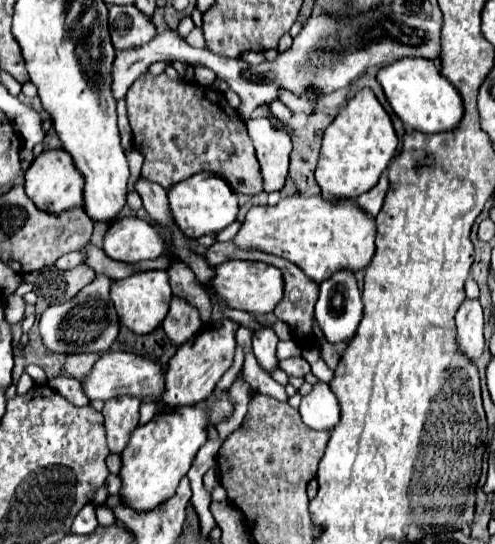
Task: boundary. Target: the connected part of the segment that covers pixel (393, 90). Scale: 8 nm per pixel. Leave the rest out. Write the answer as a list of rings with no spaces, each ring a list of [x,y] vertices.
[[[401,58],[389,66],[383,66],[377,72],[377,80],[401,122],[419,132],[435,134],[453,130],[463,118],[463,104],[459,92],[441,76],[439,68],[431,60]]]

